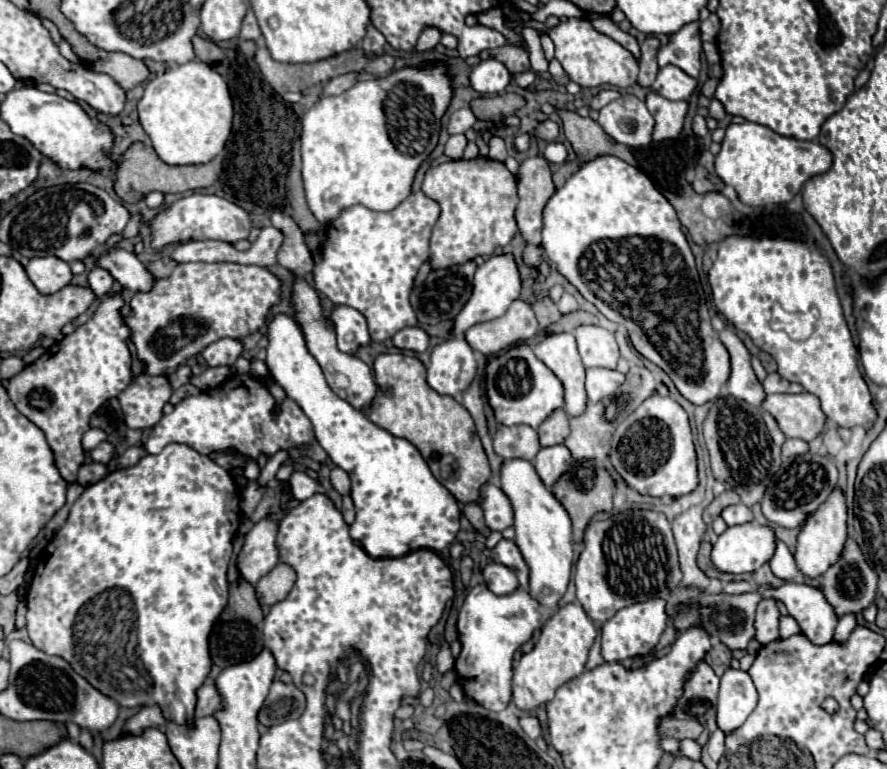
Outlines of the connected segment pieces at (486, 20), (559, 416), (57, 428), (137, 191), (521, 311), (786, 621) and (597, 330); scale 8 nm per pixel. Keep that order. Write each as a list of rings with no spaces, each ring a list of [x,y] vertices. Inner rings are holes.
[[[498,7],[480,13],[480,15],[478,15],[478,25],[484,25],[484,27],[490,27],[490,29],[494,29],[494,31],[500,31],[502,35],[508,35],[508,41],[510,41],[512,45],[524,45],[524,43],[512,33],[512,29],[508,29],[508,27],[504,25],[504,13],[502,13],[502,9],[498,9]]]
[[[556,409],[554,413],[550,413],[550,417],[538,427],[540,445],[542,445],[542,447],[550,447],[550,445],[564,443],[564,439],[566,439],[568,433],[570,433],[568,421],[570,421],[570,417],[566,415],[564,409]]]
[[[120,293],[102,297],[98,309],[84,325],[76,327],[74,333],[66,335],[6,383],[6,391],[16,409],[44,431],[54,451],[56,467],[68,483],[76,481],[78,467],[88,457],[82,449],[82,435],[90,429],[92,413],[112,397],[118,397],[132,379],[132,357],[126,343],[130,329],[126,329],[120,313],[122,307],[124,299]]]
[[[134,143],[126,153],[124,159],[118,165],[116,171],[116,193],[120,195],[122,201],[126,203],[138,203],[144,199],[150,191],[160,191],[160,193],[184,193],[192,189],[202,189],[210,187],[212,183],[218,181],[222,171],[222,163],[218,159],[206,163],[206,165],[166,165],[156,153],[152,145],[144,143]]]
[[[516,299],[506,311],[506,315],[472,325],[466,331],[466,341],[472,349],[484,355],[494,355],[514,343],[532,339],[536,333],[538,321],[532,307],[526,301]]]
[[[780,615],[780,637],[782,639],[786,639],[786,637],[790,637],[790,635],[796,635],[796,633],[800,633],[800,625],[794,621],[794,617],[790,617],[790,615]]]
[[[582,325],[574,329],[574,337],[576,337],[584,367],[616,369],[620,353],[618,353],[616,339],[610,331],[594,325]]]

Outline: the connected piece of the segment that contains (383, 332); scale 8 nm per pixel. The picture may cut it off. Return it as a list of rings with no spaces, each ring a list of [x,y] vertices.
[[[422,191],[410,193],[396,209],[386,213],[370,211],[362,205],[346,207],[334,221],[326,225],[326,237],[322,243],[322,261],[314,265],[312,277],[316,291],[324,293],[336,305],[348,305],[358,309],[368,323],[368,331],[372,341],[382,343],[392,339],[396,331],[408,325],[416,325],[416,313],[408,301],[416,273],[420,265],[428,259],[428,241],[434,223],[438,221],[440,207],[434,199],[426,197]]]

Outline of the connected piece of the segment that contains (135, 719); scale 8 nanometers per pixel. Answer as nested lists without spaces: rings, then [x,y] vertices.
[[[142,707],[136,715],[132,715],[130,719],[126,719],[122,731],[130,733],[130,735],[140,735],[144,729],[160,727],[164,723],[166,723],[166,719],[162,717],[162,713],[160,713],[158,707]]]

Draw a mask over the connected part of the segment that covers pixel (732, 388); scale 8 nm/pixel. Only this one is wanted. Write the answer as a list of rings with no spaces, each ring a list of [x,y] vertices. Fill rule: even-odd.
[[[724,329],[720,333],[720,341],[730,353],[730,377],[726,383],[730,395],[734,395],[736,399],[744,399],[750,405],[760,407],[762,401],[766,399],[766,393],[750,365],[748,349],[744,347],[744,343],[736,337],[732,329]]]

